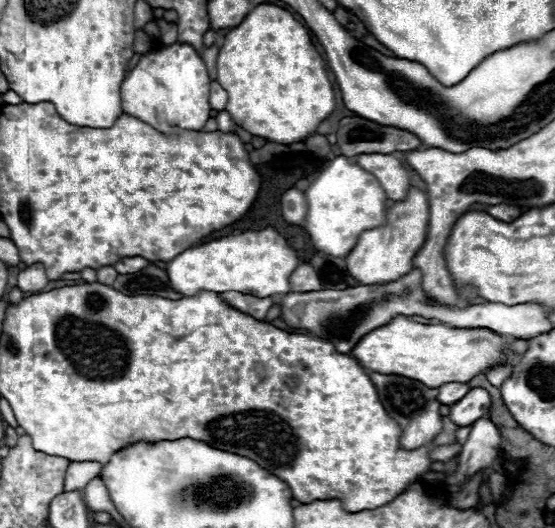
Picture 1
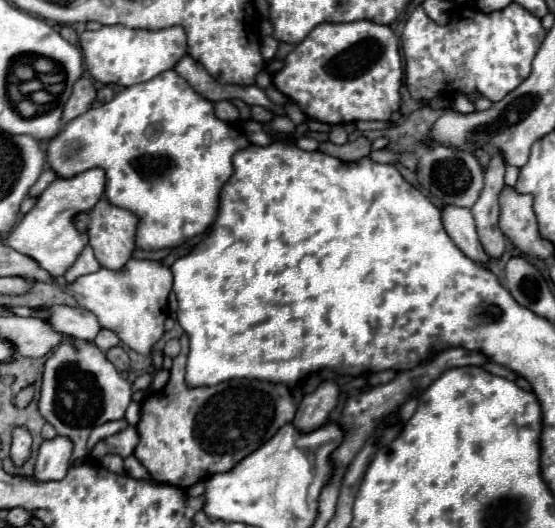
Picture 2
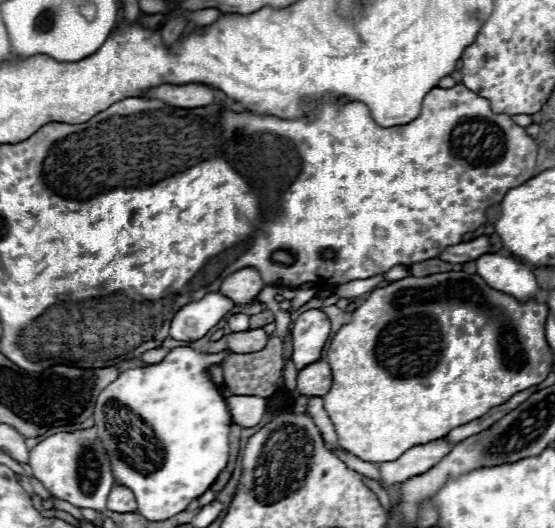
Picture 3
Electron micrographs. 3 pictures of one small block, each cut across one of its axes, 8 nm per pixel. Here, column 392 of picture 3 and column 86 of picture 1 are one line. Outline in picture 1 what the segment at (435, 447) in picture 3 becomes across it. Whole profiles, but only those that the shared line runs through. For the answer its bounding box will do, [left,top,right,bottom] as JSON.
[64,462,100,490]

